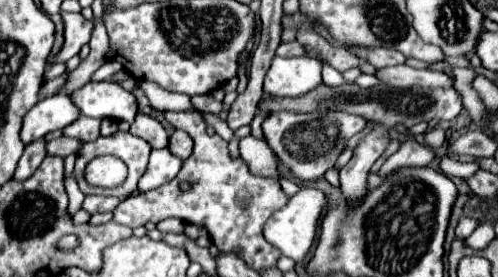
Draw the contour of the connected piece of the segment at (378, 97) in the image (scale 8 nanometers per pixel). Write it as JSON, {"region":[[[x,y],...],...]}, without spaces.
{"region":[[[322,83],[322,87],[314,87],[314,91],[308,91],[300,97],[270,97],[266,101],[258,103],[258,109],[268,117],[278,111],[346,111],[352,115],[360,115],[368,121],[382,121],[390,129],[396,125],[404,125],[406,129],[414,127],[422,121],[452,121],[462,111],[462,97],[454,87],[448,89],[422,89],[422,87],[410,87],[410,89],[394,89],[394,101],[392,101],[392,87],[388,85],[374,85],[370,89],[360,89],[354,83],[342,83],[338,87],[328,87]]]}

